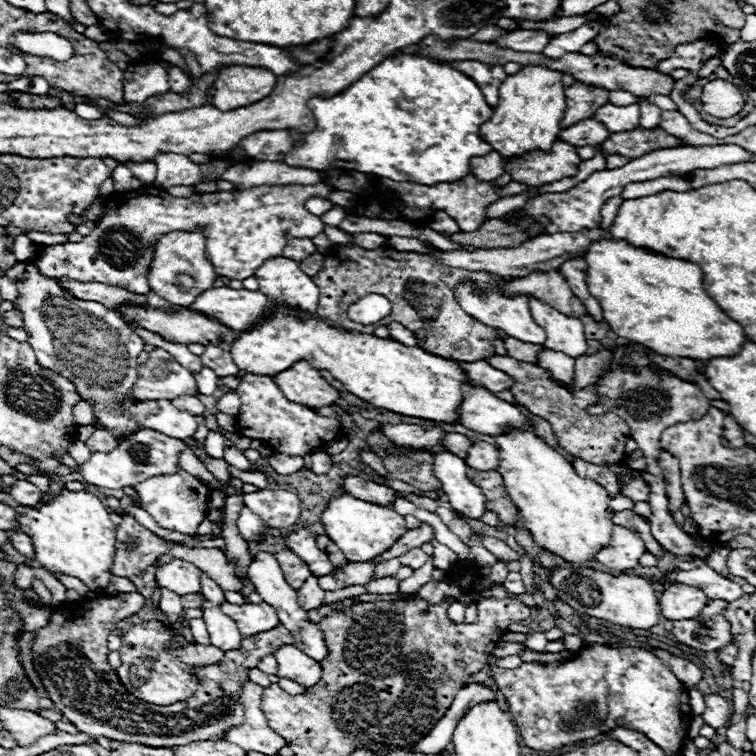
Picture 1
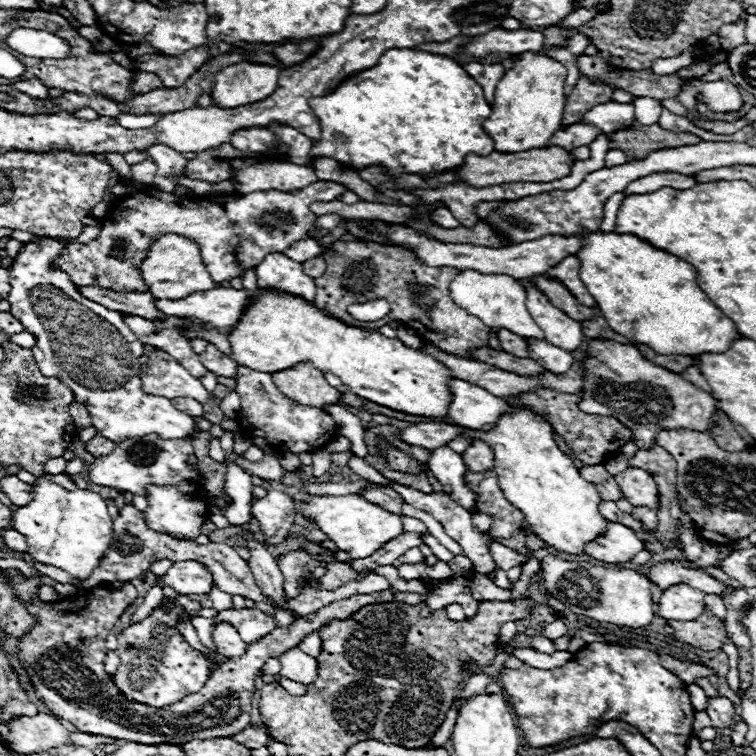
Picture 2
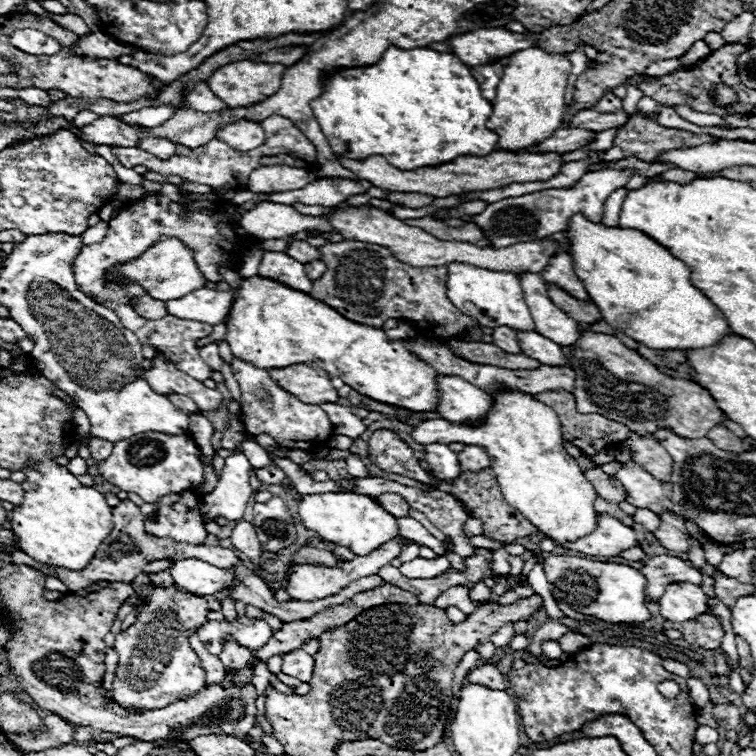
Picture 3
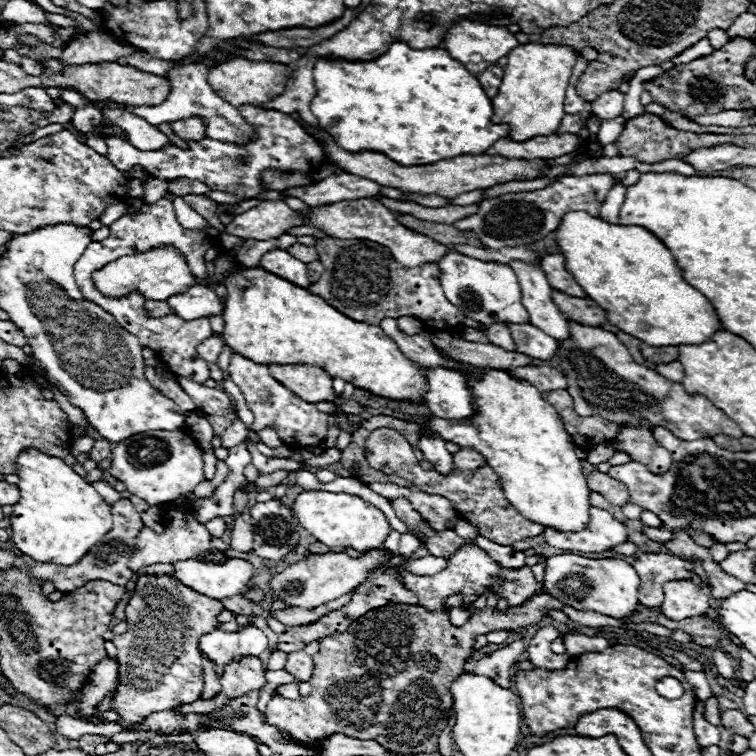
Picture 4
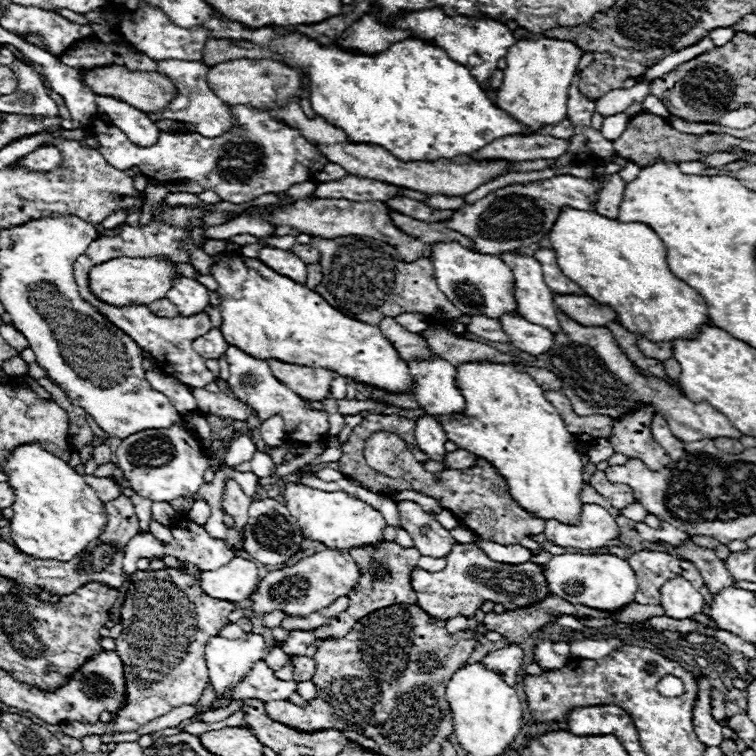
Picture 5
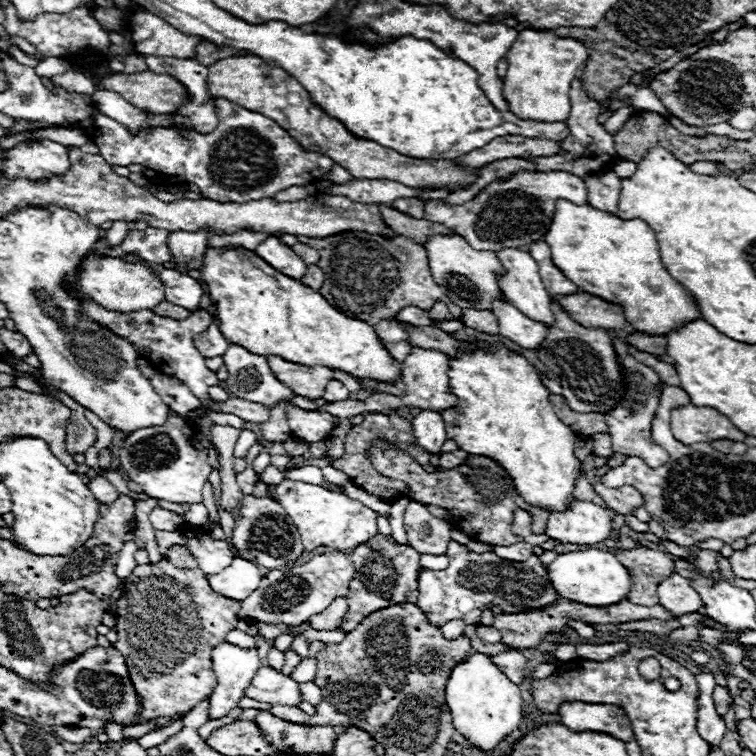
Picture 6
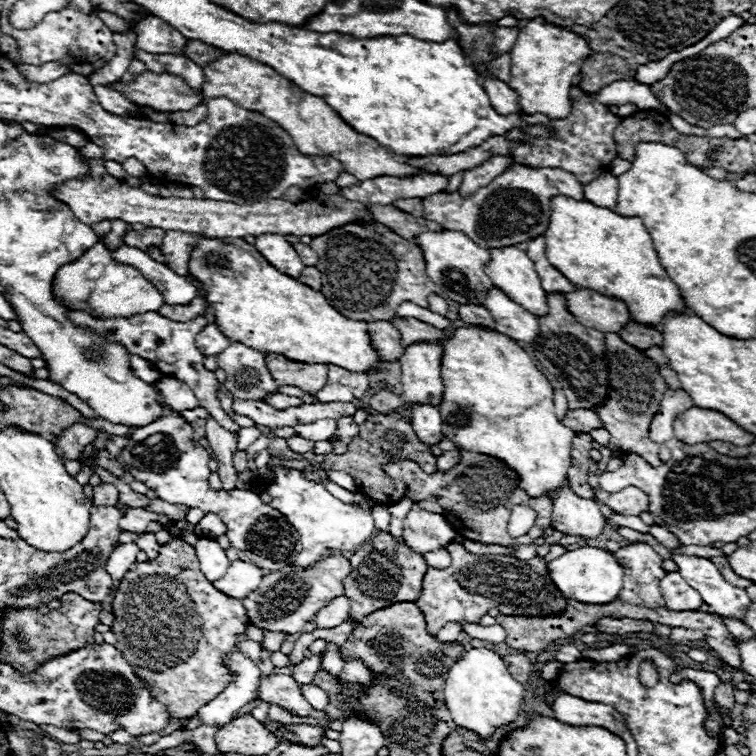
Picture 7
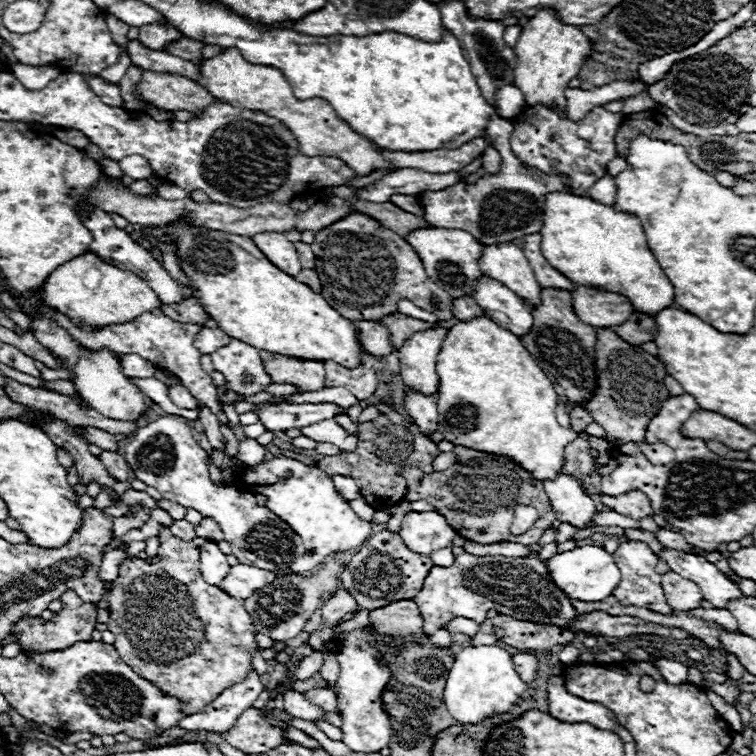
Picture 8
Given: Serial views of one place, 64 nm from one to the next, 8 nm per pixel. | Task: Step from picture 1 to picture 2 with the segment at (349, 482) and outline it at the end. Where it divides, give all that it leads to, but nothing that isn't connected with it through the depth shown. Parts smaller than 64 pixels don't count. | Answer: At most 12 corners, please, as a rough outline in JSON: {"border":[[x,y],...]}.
{"border":[[370,488],[364,498],[402,514],[404,500],[390,488]]}

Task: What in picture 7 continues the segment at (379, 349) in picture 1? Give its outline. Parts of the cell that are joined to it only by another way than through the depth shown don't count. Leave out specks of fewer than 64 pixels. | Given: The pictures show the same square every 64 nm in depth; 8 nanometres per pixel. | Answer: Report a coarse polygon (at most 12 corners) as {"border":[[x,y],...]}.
{"border":[[200,236],[188,274],[216,326],[296,362],[360,372],[366,322],[244,238]]}

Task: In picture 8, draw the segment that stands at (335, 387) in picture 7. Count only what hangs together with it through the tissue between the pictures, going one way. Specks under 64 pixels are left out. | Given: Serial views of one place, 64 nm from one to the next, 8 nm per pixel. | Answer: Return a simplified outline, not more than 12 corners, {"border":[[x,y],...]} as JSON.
{"border":[[342,388],[296,392],[284,396],[288,404],[332,402],[352,408],[358,400]]}

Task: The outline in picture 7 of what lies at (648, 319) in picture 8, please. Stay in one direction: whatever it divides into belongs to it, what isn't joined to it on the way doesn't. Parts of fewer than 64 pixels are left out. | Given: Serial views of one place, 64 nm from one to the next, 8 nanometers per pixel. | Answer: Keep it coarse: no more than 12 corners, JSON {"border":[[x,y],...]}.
{"border":[[650,324],[624,326],[620,338],[646,350],[662,344],[662,332]]}

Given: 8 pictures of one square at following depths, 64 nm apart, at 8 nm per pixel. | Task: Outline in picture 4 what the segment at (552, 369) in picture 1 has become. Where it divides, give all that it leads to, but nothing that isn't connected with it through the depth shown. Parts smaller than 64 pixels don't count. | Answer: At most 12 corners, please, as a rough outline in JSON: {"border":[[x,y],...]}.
{"border":[[532,324],[506,326],[518,352],[550,360],[558,342]]}

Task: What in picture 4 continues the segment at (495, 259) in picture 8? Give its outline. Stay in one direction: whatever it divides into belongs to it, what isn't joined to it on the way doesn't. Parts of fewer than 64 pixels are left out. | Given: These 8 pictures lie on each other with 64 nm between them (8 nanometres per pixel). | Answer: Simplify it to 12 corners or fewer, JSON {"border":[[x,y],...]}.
{"border":[[510,262],[518,276],[530,324],[556,340],[568,338],[568,322],[552,302],[544,272]]}

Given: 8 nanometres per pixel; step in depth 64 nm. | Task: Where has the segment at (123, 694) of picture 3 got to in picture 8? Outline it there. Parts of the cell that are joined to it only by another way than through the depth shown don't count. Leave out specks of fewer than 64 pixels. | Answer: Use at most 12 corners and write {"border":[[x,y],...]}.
{"border":[[162,528],[108,590],[116,652],[200,712],[252,670],[242,598]]}

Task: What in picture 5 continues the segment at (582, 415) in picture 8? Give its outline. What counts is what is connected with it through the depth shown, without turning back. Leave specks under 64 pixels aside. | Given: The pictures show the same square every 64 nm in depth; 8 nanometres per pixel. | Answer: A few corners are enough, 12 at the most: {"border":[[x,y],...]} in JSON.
{"border":[[562,392],[548,394],[566,428],[582,442],[610,438],[612,418],[578,416]]}

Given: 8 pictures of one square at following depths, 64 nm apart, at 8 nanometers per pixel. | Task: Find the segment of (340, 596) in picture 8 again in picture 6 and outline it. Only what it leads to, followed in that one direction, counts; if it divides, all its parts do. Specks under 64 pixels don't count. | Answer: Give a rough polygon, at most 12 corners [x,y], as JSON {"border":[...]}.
{"border":[[336,598],[308,620],[314,630],[334,630],[348,612],[346,598]]}

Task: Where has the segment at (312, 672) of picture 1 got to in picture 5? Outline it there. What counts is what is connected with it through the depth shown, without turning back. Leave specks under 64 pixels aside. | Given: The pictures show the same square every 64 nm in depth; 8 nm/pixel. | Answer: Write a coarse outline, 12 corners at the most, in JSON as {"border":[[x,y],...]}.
{"border":[[294,658],[294,680],[312,680],[314,658]]}

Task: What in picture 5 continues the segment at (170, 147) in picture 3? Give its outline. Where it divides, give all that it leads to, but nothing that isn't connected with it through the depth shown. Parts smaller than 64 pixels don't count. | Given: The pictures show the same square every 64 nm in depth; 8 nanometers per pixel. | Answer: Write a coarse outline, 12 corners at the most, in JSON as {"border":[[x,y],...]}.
{"border":[[96,96],[100,116],[134,144],[150,146],[158,128],[144,112]]}

